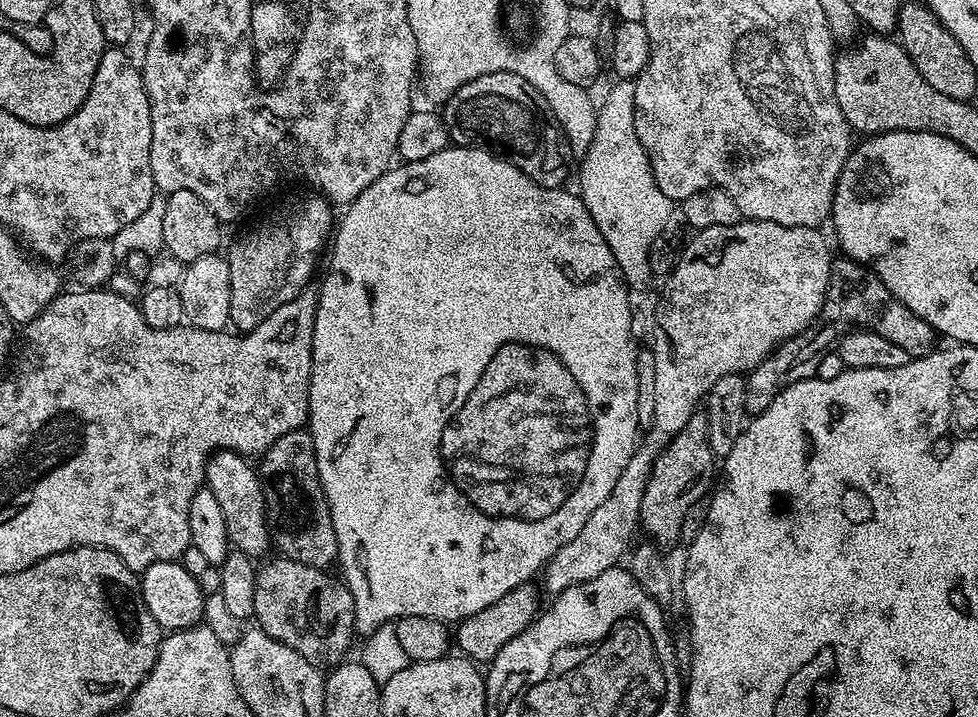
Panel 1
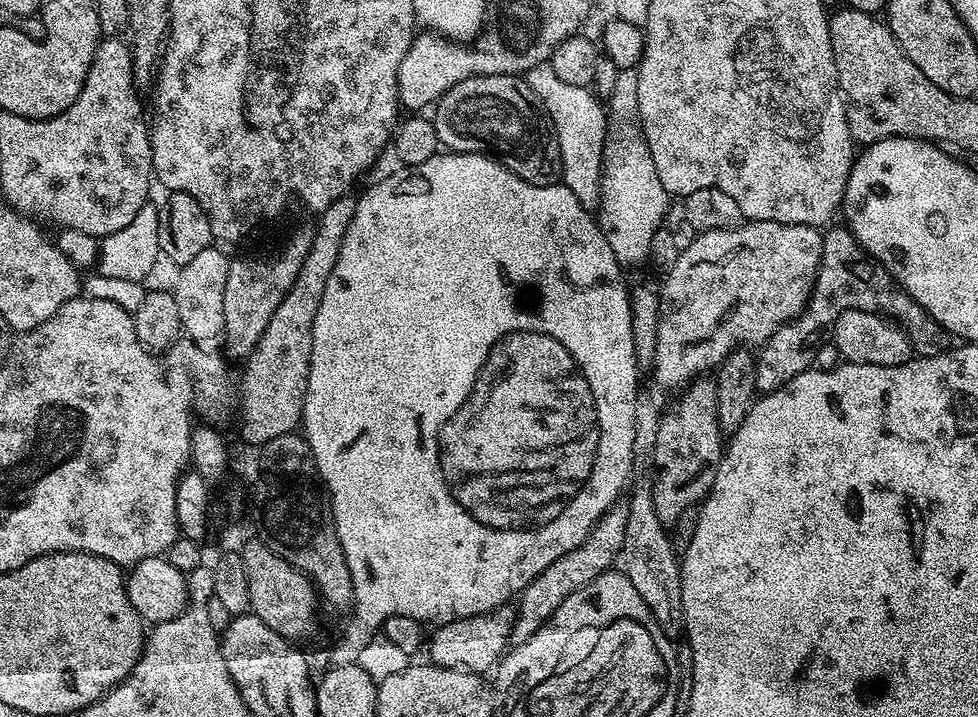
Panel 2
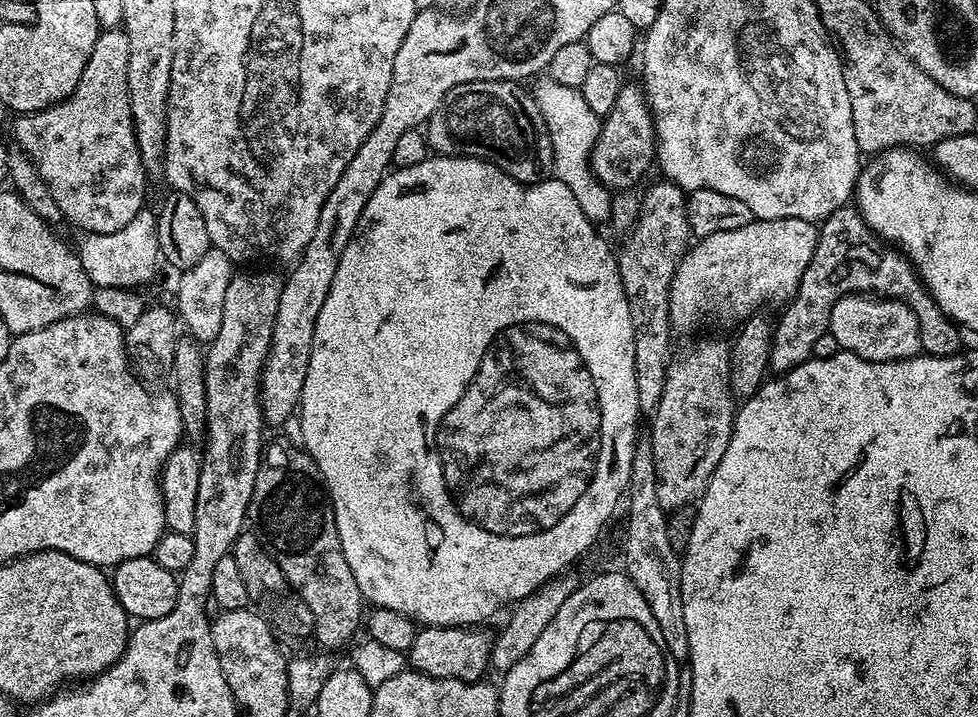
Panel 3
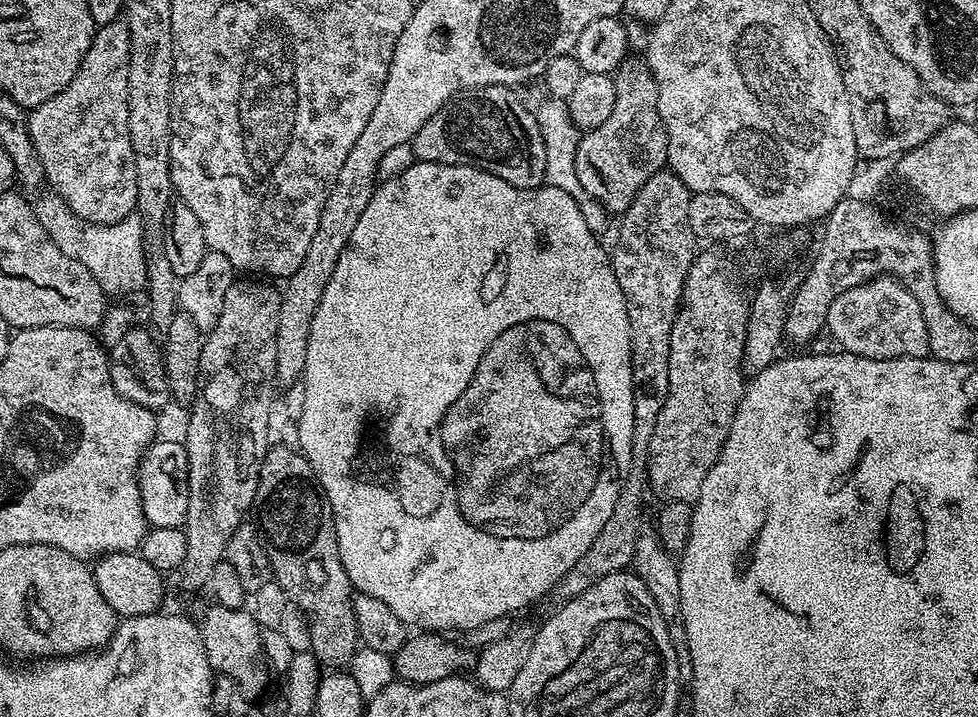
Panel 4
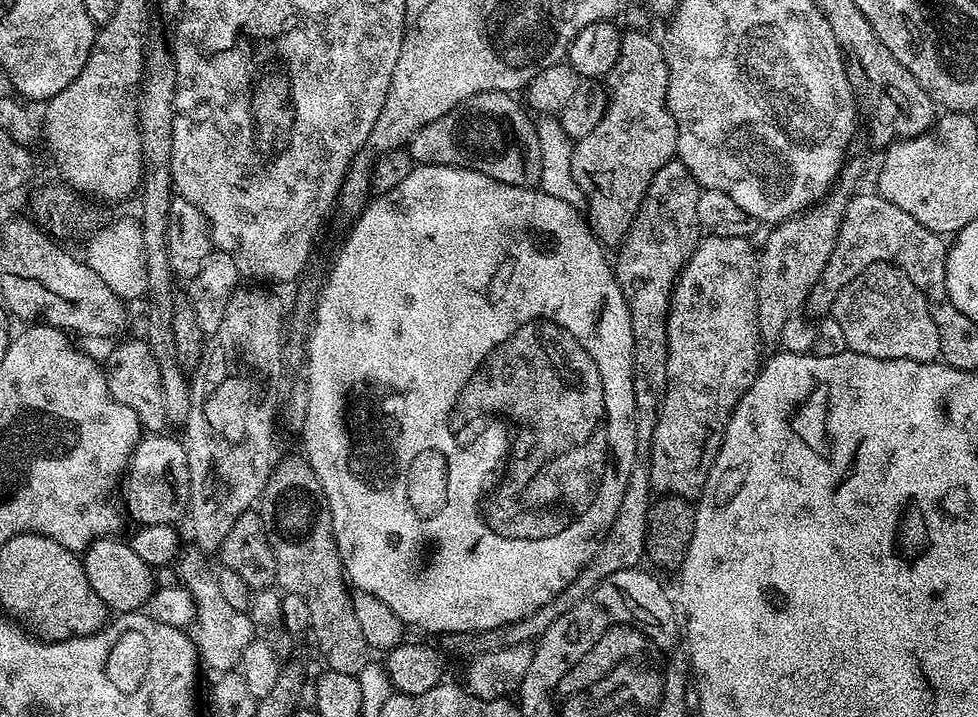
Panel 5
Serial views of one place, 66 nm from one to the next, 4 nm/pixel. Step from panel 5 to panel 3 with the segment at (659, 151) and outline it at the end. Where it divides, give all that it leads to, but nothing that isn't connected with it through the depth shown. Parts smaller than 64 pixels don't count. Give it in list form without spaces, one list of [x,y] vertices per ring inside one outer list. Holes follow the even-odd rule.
[[[621,83],[618,102],[614,102],[614,110],[603,117],[596,145],[592,147],[592,172],[605,188],[628,190],[648,167],[653,167],[655,158],[656,131],[644,89],[639,83]]]

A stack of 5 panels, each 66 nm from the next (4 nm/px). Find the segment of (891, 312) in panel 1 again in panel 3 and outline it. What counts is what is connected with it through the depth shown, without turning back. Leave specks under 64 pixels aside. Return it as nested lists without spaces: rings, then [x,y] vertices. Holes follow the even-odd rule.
[[[845,206],[834,210],[819,225],[820,237],[810,266],[806,266],[795,296],[783,305],[780,321],[772,330],[772,349],[768,367],[773,373],[789,372],[794,366],[813,359],[816,343],[828,332],[830,310],[843,296],[879,294],[884,298],[901,300],[914,310],[918,318],[920,346],[930,356],[954,356],[961,351],[961,329],[948,319],[938,302],[928,293],[911,260],[895,247],[884,247],[875,232],[865,226],[855,207]]]

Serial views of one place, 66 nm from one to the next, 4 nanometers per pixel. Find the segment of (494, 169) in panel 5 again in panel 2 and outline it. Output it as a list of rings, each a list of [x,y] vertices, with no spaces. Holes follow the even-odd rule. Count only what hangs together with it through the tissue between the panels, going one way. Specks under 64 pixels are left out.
[[[471,76],[462,82],[458,82],[450,90],[446,90],[444,95],[436,101],[434,111],[431,113],[430,119],[434,130],[438,130],[438,138],[441,145],[449,152],[480,152],[483,156],[495,156],[499,158],[511,172],[518,174],[526,182],[530,182],[534,186],[550,186],[551,184],[561,183],[562,177],[562,158],[558,150],[558,138],[555,130],[552,129],[552,124],[548,121],[548,115],[544,113],[544,104],[538,98],[538,94],[534,94],[534,90],[530,90],[527,79],[520,76]]]

